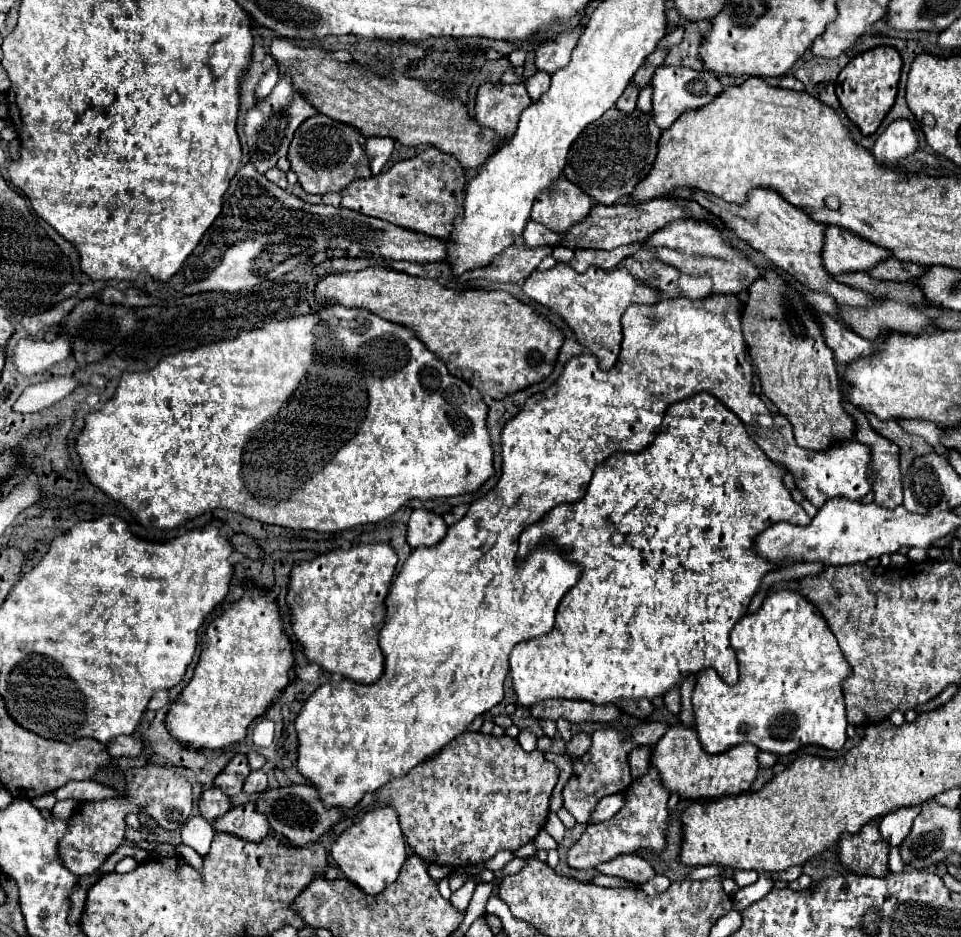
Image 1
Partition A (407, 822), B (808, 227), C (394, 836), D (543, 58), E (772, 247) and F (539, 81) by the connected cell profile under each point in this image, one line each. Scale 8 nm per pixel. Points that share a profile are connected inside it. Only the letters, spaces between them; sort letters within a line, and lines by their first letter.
A
B E
C
D
F

